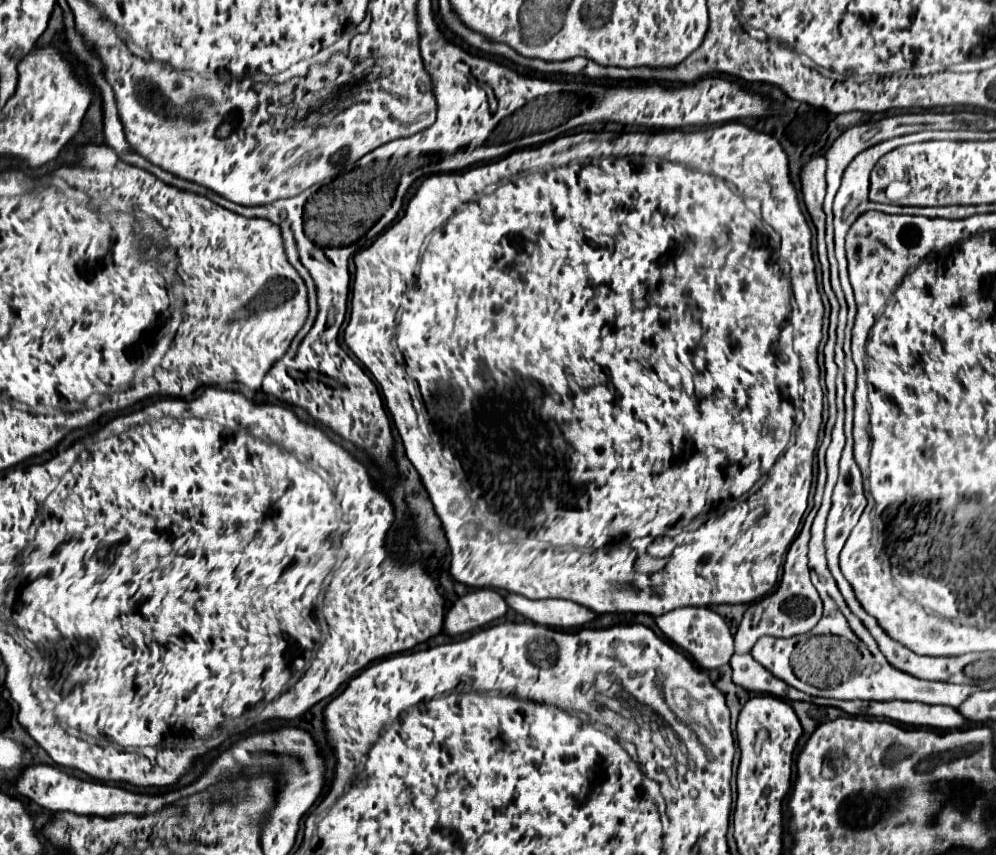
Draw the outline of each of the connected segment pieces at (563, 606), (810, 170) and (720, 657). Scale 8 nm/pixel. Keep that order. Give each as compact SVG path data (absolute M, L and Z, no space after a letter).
M520 594L506 596L508 608L516 610L524 618L544 624L544 626L558 626L558 628L580 628L592 622L598 614L590 608L582 608L580 604L566 602L566 600L528 600Z
M822 156L812 158L806 162L800 170L800 186L804 194L804 204L812 216L812 222L818 230L818 260L824 270L824 278L828 282L828 258L826 258L826 244L824 244L824 210L822 210L822 200L826 194L826 160Z
M694 606L678 608L658 616L656 624L668 640L672 640L684 652L688 652L696 660L696 664L704 670L712 670L722 664L728 664L734 654L734 640L732 640L728 624L724 622L722 616L718 616L710 608L694 608Z

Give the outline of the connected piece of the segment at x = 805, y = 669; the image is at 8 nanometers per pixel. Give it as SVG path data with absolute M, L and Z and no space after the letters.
M810 542L810 552L812 552L812 554L820 554L820 556L812 556L812 562L820 562L820 564L812 564L812 566L814 566L814 568L822 568L822 572L820 572L818 576L820 576L820 582L822 582L822 586L824 586L824 592L836 602L838 610L844 614L844 618L846 618L848 624L850 624L850 630L858 636L858 640L868 646L870 654L874 656L874 664L872 664L870 668L860 666L860 664L852 664L852 654L814 654L814 636L816 636L816 634L812 634L814 630L810 630L810 632L806 632L806 634L802 634L802 636L792 636L792 638L772 638L772 636L764 636L764 638L760 638L760 640L754 644L754 648L750 650L750 654L752 654L752 658L756 658L764 668L768 668L776 678L784 680L786 684L790 684L790 686L794 686L796 690L802 690L802 692L806 692L806 694L810 694L810 696L838 698L838 700L916 700L916 702L924 702L924 704L946 704L946 706L952 706L952 708L958 708L958 706L974 692L975 688L978 690L977 687L966 686L966 684L960 684L962 688L954 688L954 686L958 686L958 684L920 680L920 678L908 676L908 674L904 674L904 672L892 668L892 666L884 660L884 656L878 652L876 642L874 642L872 636L866 632L866 628L860 624L860 620L848 610L848 606L846 606L842 594L838 592L836 582L832 580L832 574L828 572L826 564L822 564L822 560L824 560L824 556L822 556L822 554L824 554L824 546L812 546L812 542Z

